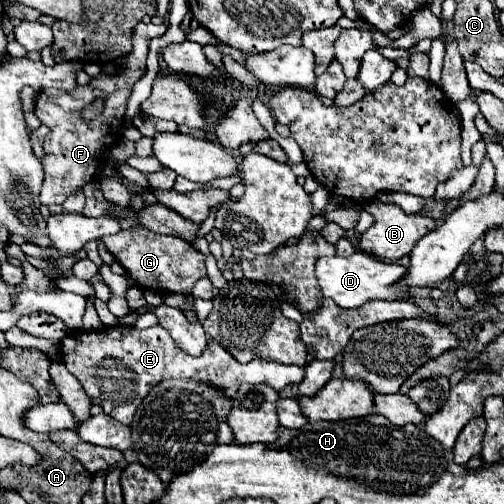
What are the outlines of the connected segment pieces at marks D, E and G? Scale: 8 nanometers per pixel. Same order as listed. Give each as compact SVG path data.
M356 251L350 257L338 257L338 255L320 257L316 261L316 279L320 285L322 297L332 299L340 307L360 307L372 299L392 299L390 285L396 283L396 279L402 279L404 271L406 271L404 265L384 263L364 251Z
M124 325L98 331L72 331L62 339L60 355L66 369L82 383L84 391L90 395L92 403L102 405L106 415L126 425L132 423L140 399L144 399L144 395L152 389L148 385L156 385L162 379L192 377L206 381L222 389L226 395L234 397L242 383L266 383L276 391L282 391L290 383L300 383L300 377L304 377L304 369L298 365L280 365L266 359L252 359L250 363L242 365L214 341L208 343L204 355L190 357L174 345L170 333L160 325L142 331Z
M130 227L118 231L116 235L106 235L102 237L102 241L138 287L148 291L158 291L158 295L168 295L168 293L188 295L192 291L192 285L206 275L204 267L206 257L180 237L158 235L144 227Z

